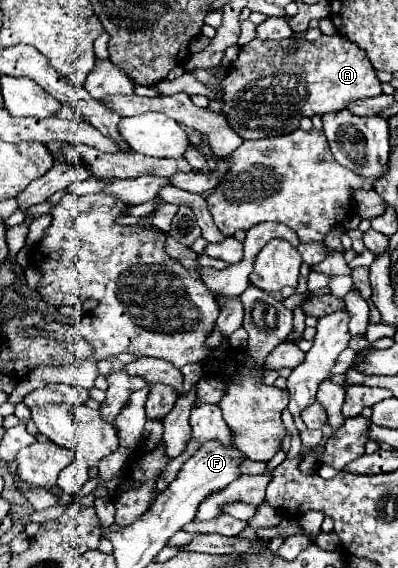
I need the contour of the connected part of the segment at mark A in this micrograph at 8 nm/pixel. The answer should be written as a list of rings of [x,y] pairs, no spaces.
[[[323,35],[317,41],[293,37],[281,41],[253,39],[241,47],[237,61],[231,63],[227,77],[223,79],[223,115],[229,127],[241,139],[263,139],[293,133],[303,117],[337,113],[347,109],[347,105],[355,103],[357,99],[369,99],[375,95],[381,95],[381,81],[377,79],[369,57],[343,35]]]

